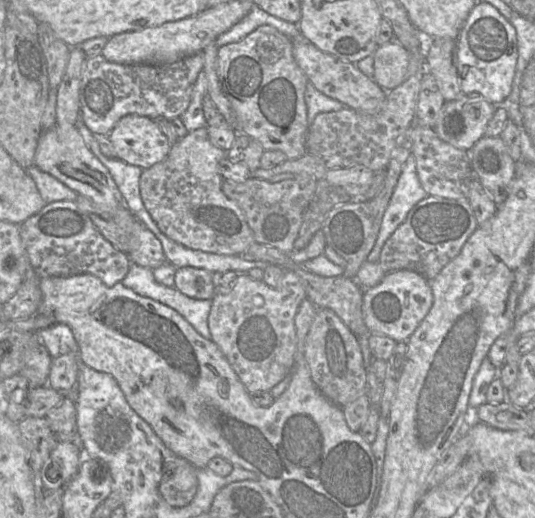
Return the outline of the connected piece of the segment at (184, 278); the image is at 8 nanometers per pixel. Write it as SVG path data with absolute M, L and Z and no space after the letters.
M189 266L178 268L174 278L175 288L193 299L212 299L216 293L212 273L202 268Z

